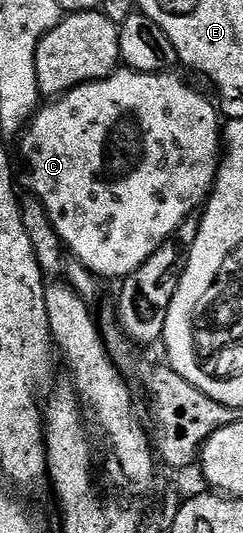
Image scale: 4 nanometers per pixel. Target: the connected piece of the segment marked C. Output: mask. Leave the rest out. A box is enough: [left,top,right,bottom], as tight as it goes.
[19,69,222,281]

